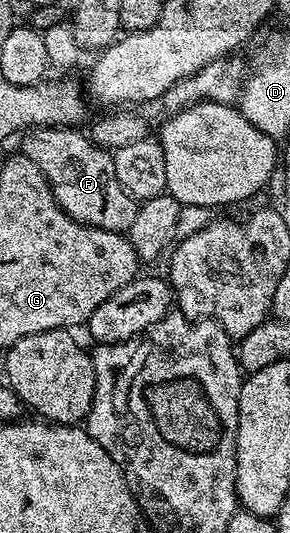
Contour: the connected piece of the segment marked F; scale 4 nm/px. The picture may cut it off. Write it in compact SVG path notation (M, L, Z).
M43 125L28 130L21 139L20 152L43 171L59 207L68 217L103 231L128 234L139 202L115 179L110 150L99 147L77 127Z

